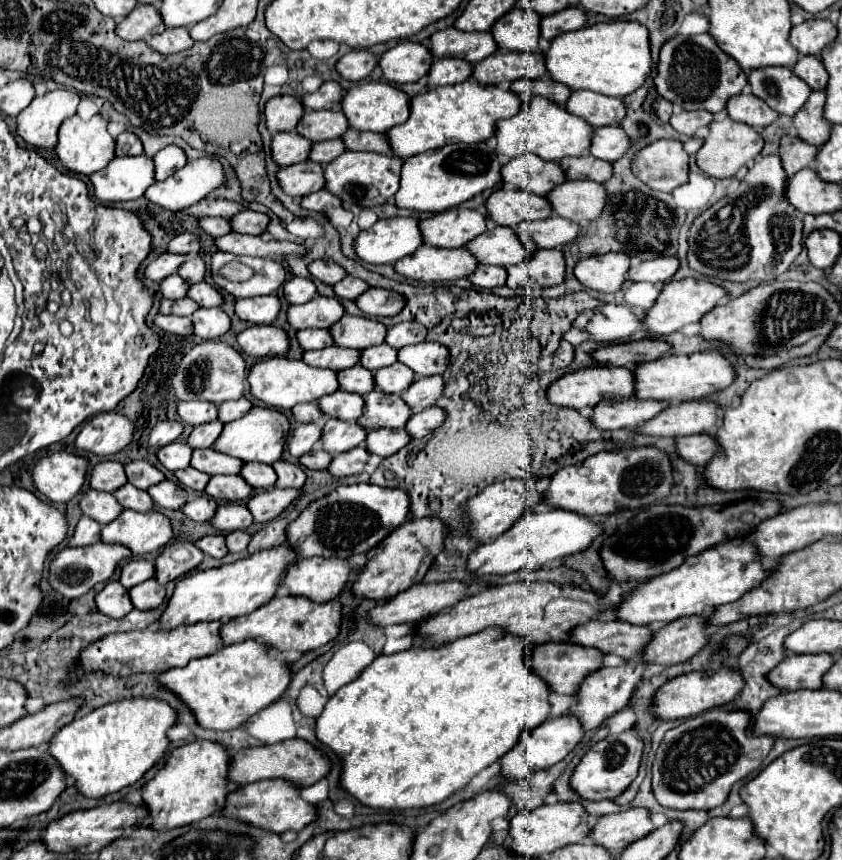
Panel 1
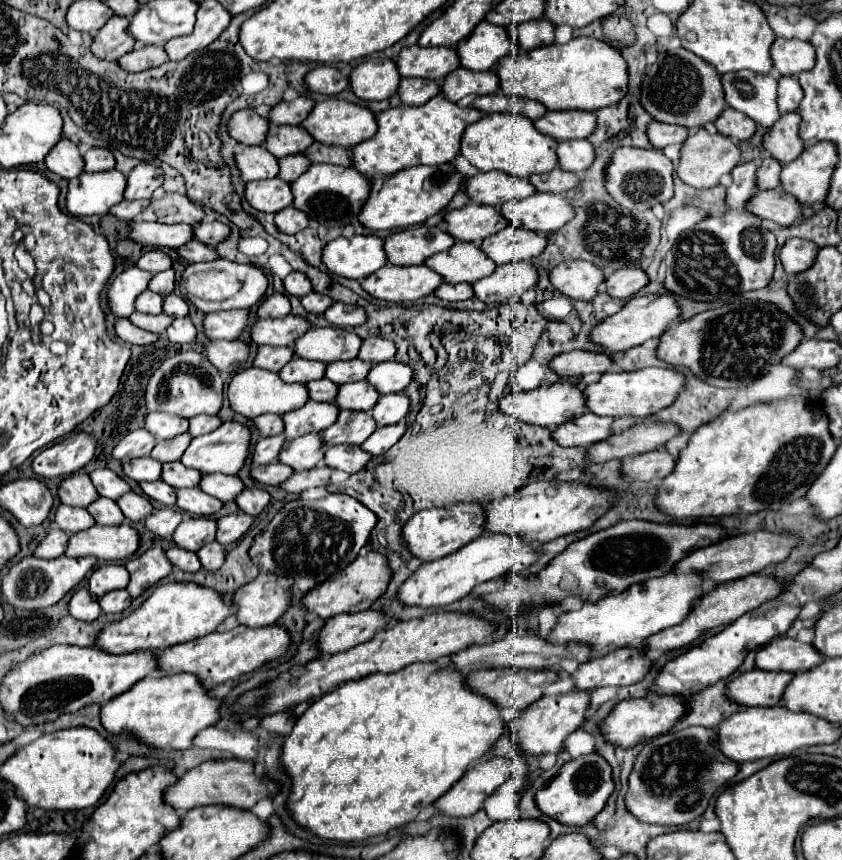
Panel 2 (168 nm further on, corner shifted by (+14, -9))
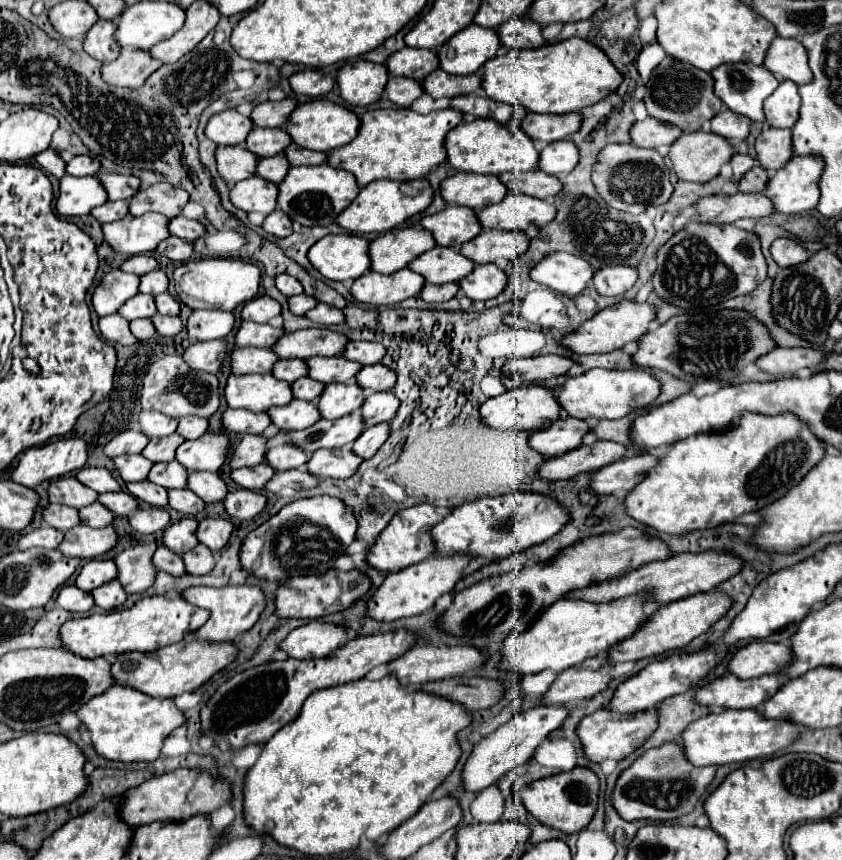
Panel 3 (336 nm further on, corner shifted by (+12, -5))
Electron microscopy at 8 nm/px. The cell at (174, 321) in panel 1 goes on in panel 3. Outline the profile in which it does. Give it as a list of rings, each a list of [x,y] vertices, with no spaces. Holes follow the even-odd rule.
[[[110,314],[110,316],[104,316],[100,318],[100,332],[102,332],[102,338],[108,340],[108,342],[118,342],[118,344],[124,344],[124,346],[132,346],[136,344],[136,336],[132,334],[128,322],[120,316],[120,314]]]

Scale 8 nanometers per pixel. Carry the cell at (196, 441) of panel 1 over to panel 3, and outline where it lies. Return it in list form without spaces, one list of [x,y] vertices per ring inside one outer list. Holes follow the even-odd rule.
[[[176,432],[170,436],[164,436],[164,438],[152,438],[148,442],[148,446],[142,450],[142,454],[152,462],[170,462],[176,458],[176,450],[182,442],[184,442],[184,438]]]

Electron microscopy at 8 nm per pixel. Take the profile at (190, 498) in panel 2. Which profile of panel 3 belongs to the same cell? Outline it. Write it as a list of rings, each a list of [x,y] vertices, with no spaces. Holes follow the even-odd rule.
[[[184,488],[184,490],[170,490],[168,492],[168,504],[170,508],[186,514],[186,516],[196,516],[198,512],[204,510],[206,502],[202,502],[200,496],[196,496],[192,490]]]

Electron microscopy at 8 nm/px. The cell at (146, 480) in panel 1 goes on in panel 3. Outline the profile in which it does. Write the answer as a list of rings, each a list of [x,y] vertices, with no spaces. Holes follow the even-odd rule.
[[[82,468],[78,470],[76,474],[78,480],[82,480],[82,484],[90,486],[92,490],[96,490],[98,494],[104,494],[104,492],[118,492],[120,490],[120,484],[118,480],[110,474],[110,470],[106,468]]]

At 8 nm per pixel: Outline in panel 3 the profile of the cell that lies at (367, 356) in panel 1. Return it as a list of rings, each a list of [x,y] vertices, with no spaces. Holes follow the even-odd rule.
[[[332,356],[332,358],[310,358],[310,378],[330,384],[330,382],[348,382],[352,380],[362,364],[356,364],[354,360],[346,360],[344,356]]]

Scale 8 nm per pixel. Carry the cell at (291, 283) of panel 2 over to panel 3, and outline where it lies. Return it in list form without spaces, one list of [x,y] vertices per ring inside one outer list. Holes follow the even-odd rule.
[[[278,274],[276,276],[276,288],[282,294],[286,294],[286,296],[294,296],[294,294],[302,294],[304,292],[302,284],[294,276],[290,276],[290,274]]]

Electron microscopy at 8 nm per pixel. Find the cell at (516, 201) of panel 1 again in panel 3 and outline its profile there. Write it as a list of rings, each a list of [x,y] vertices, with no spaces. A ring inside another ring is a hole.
[[[450,204],[442,212],[422,218],[422,226],[432,232],[438,246],[466,244],[482,230],[478,212],[458,204]]]

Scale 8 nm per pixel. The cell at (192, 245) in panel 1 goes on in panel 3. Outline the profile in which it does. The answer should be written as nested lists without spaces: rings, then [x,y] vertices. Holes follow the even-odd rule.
[[[138,254],[138,256],[130,256],[120,268],[124,272],[132,272],[132,274],[144,276],[144,274],[148,274],[148,272],[158,268],[158,260],[152,254]]]

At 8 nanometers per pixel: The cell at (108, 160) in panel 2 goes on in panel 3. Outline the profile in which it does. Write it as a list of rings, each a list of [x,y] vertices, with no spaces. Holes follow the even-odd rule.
[[[74,156],[68,164],[66,164],[66,172],[72,176],[94,176],[100,170],[100,160],[92,158],[92,156]]]

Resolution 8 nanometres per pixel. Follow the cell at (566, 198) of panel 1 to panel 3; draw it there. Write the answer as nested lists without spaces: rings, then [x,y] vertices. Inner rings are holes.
[[[510,192],[502,202],[486,206],[478,212],[484,230],[516,230],[526,232],[530,226],[542,228],[556,216],[556,206],[550,200]]]

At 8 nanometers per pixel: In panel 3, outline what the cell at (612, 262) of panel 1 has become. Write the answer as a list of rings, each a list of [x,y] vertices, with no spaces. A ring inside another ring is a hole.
[[[554,252],[542,262],[538,262],[532,268],[530,276],[558,294],[578,296],[586,290],[588,282],[592,280],[594,268],[574,254]]]

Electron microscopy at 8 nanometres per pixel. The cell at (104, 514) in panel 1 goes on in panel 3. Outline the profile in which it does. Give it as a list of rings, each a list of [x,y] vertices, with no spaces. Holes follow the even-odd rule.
[[[50,504],[44,508],[42,512],[42,518],[44,522],[48,522],[50,526],[66,532],[68,528],[74,528],[80,524],[80,516],[78,516],[78,510],[76,508],[70,508],[70,506],[62,506],[62,504]]]

